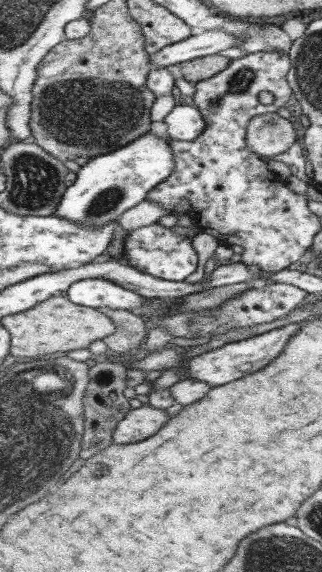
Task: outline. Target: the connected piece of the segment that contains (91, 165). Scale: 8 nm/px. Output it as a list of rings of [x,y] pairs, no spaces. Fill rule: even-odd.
[[[155,125],[143,137],[130,145],[88,160],[81,167],[75,182],[63,195],[56,214],[85,227],[105,227],[119,219],[126,211],[147,200],[151,191],[171,177],[176,169],[174,150],[168,143],[162,125]]]

